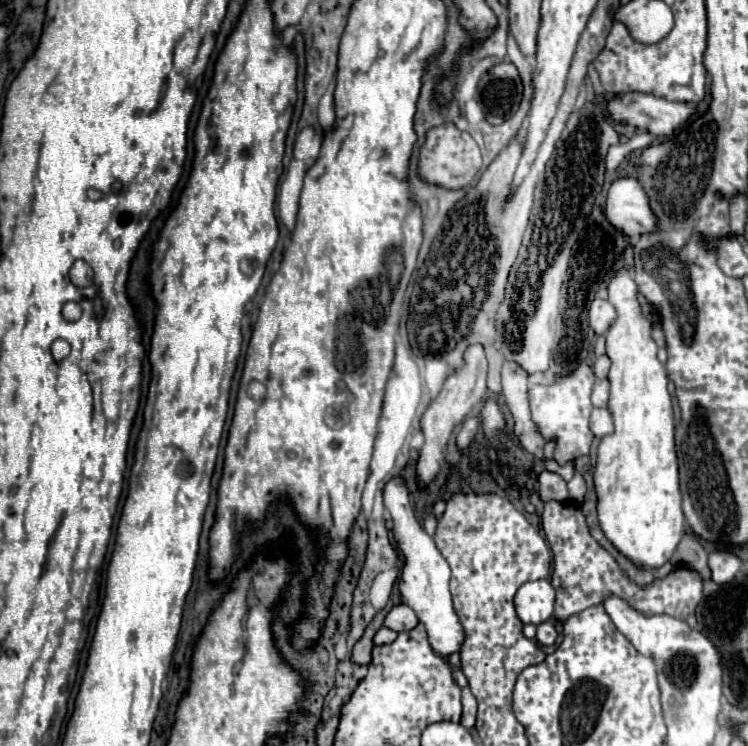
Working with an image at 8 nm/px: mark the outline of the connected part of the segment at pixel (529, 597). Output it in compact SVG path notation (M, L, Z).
M534 580L520 586L516 592L516 616L522 624L542 624L550 620L554 610L554 588L548 580Z

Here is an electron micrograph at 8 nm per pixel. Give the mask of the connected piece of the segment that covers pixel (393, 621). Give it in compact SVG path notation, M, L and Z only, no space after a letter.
M406 604L394 606L394 608L388 612L386 620L384 620L384 626L390 628L390 630L394 630L394 632L412 630L416 624L418 624L418 616L416 616L414 610L412 610L410 606L406 606Z

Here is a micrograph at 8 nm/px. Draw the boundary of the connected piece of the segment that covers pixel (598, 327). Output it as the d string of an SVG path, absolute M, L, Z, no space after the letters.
M594 298L588 306L588 322L590 322L590 328L596 332L596 334L604 334L612 320L616 318L616 310L612 308L612 304L608 300L600 300L600 298Z

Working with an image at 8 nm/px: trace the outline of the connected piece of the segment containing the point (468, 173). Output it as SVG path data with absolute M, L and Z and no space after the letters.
M444 122L426 132L426 140L420 146L416 166L416 172L422 180L428 180L428 184L440 184L442 188L448 190L456 190L468 186L476 178L480 168L482 168L482 152L468 132L458 130L456 124L452 122Z

